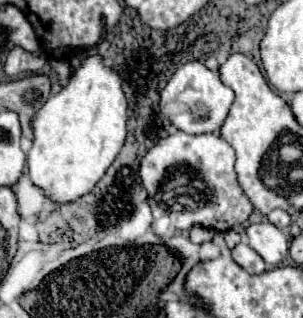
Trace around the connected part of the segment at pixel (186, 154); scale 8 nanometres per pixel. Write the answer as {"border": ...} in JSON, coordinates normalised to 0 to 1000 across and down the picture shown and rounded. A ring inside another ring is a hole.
{"border":[[[581,415],[521,440],[462,509],[462,560],[488,597],[508,673],[502,717],[535,755],[561,748],[574,717],[627,723],[634,711],[673,711],[746,730],[772,711],[799,711],[838,660],[779,566],[772,465],[719,421],[627,428]]]}

